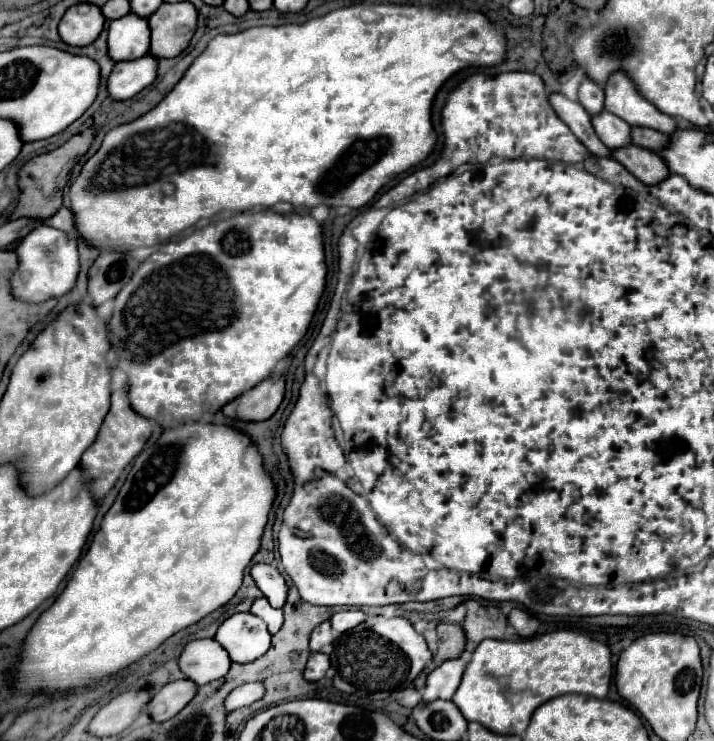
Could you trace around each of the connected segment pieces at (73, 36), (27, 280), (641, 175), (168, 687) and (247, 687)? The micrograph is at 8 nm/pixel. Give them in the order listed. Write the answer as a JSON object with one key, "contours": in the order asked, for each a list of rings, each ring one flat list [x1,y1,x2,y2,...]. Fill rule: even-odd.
{"contours":[[[75,4,61,18,59,36,69,46,87,46,97,40,103,26,105,16,99,6]],[[47,224,37,226,31,234,27,234,19,246,19,268,15,276,11,276,13,294,25,302,43,302,51,296,59,298,69,292,79,274,79,254,77,254,77,238,69,232,51,228]],[[635,144,615,150,613,158,621,162,637,180,641,180,647,186,659,184,669,176,669,168,659,154,639,148]],[[187,678,169,682,153,696,153,700,147,704,145,710,151,714,155,722,171,720,177,712,185,708,189,700,195,698,195,692,197,692,197,686,191,684]],[[251,682,251,684,241,684,239,688,235,688,227,700,225,700,225,708,227,712,243,708,243,706,251,706,253,702,261,700,265,696,265,684,263,682]]]}

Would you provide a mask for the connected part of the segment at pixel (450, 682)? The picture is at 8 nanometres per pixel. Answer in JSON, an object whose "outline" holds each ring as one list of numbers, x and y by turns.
{"outline":[[463,658,447,660,439,668,435,668,427,676,427,686,423,688,423,702,451,700,451,696,455,694,459,682,461,682,463,668,465,668,465,660]]}

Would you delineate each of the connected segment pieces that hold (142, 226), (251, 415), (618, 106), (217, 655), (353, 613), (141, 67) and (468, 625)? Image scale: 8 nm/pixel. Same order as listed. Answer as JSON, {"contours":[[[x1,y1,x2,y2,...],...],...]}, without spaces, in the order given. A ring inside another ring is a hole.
{"contours":[[[385,2,385,4,353,4,353,6,345,6,345,8,337,8,325,16,319,16,319,18,311,18,303,24,283,24,283,26,257,26,257,28,249,28,249,30,243,30,243,32,237,32,237,34,219,34,215,36,207,48,195,58,195,62,191,64,191,68,185,72,185,76,179,80,179,84,153,108,149,110,147,114,143,114,141,118,129,122,129,124,121,124,113,130,107,132,105,140,103,140,103,146,97,150,95,156,91,156,87,160,87,164,83,166,83,172,81,176,73,182,71,186,71,212,75,216,75,230,91,244,91,246,97,246,101,250,109,250,109,248,119,248,121,252,131,252,135,248,141,248,141,246,157,246,157,244,163,244,165,240,177,236,179,232,183,232,185,228,193,226,197,220,201,218,211,218,215,216,219,210,249,210,253,206,273,206,277,202,291,202,293,206,307,206,307,208,313,208,313,206,319,206,319,204,327,204,327,206,349,206,349,208,361,208,365,204,371,202,371,198,383,188,387,186,395,176,419,166,423,160,427,160,427,156,435,150,435,144,437,144,437,136,435,136,435,130,433,130,433,122,431,122,431,108,433,108,433,100,437,96,437,92,441,90,441,86,451,78,455,76,457,72,461,70,467,70,467,68,491,68,491,66,499,66,501,62,507,60,507,38,505,38,505,32,503,30,497,30,493,26,493,22,481,14,481,12,471,12,471,10,465,10,463,6,459,4,447,4,447,6,437,6,437,8,431,8,431,6,411,6,411,4,391,4,391,2]],[[265,378,255,388,223,406,223,414,241,420,267,420,275,414,285,396,285,378]],[[615,72,605,84,605,110,619,116,631,126,659,130,667,136,677,132,675,118,659,112,637,92,627,74]],[[193,640,179,658,179,668,197,686,223,678,229,672,229,664,229,654,217,640]],[[347,610,347,612,337,612,333,618,331,618,331,626,333,630,337,632,347,632,359,624,363,624,363,620,367,620,367,614,361,612,361,610]],[[145,54,135,60,117,62,109,76,109,82,107,82,109,96,115,100,133,98,143,88,147,88,155,82,157,64,159,64,159,58,155,58,153,54]],[[471,600,465,602,467,606,467,618,463,622,465,634,467,634,467,652,473,652,473,648,485,640,485,638,497,638,503,640,505,628,507,628,507,618,501,612,495,610,483,610,483,608,473,608,479,606,477,602,471,604]]]}

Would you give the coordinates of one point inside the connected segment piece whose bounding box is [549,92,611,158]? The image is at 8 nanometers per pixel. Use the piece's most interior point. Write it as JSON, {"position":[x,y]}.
{"position":[571,113]}

